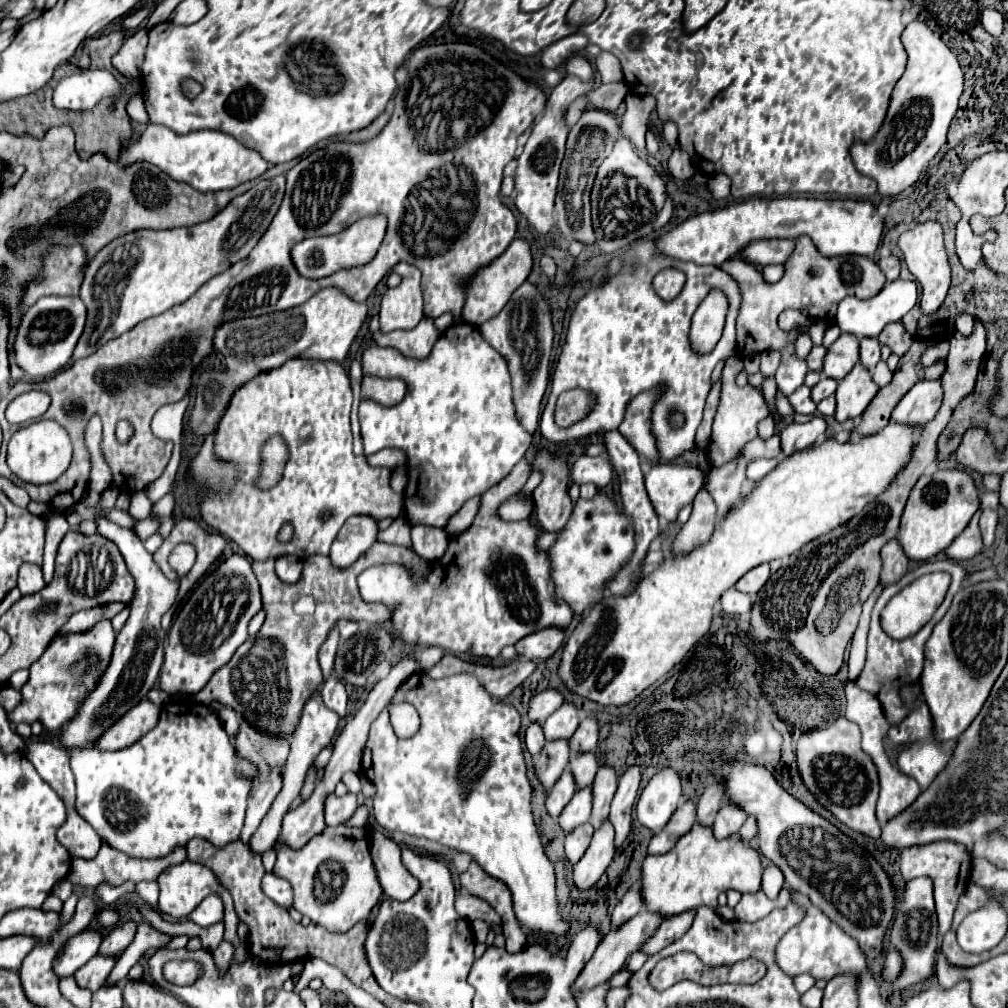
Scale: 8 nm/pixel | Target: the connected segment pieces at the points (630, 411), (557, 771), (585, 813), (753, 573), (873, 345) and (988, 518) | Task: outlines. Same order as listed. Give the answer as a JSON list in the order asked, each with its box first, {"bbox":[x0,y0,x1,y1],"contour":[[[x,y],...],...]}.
[{"bbox":[619,386,663,462],"contour":[[[657,386],[655,390],[647,390],[635,396],[627,406],[623,424],[619,426],[619,432],[629,440],[629,444],[639,452],[639,456],[651,462],[661,460],[657,438],[655,434],[651,434],[651,406],[661,392],[663,390],[659,390]]]},{"bbox":[535,740,569,790],"contour":[[[557,740],[557,742],[547,742],[543,750],[537,754],[535,760],[535,772],[543,786],[549,790],[557,782],[557,778],[563,774],[563,770],[569,764],[569,740]]]},{"bbox":[559,786,591,832],"contour":[[[587,786],[587,790],[575,792],[571,802],[559,816],[559,824],[565,832],[571,832],[579,824],[585,824],[589,818],[591,818],[591,786]]]},{"bbox":[735,564,769,594],"contour":[[[761,564],[761,566],[757,566],[755,570],[749,570],[749,572],[735,584],[735,588],[741,590],[741,592],[747,592],[747,594],[757,594],[757,592],[765,586],[767,578],[769,578],[769,564]]]},{"bbox":[861,338,881,372],"contour":[[[863,338],[861,340],[861,364],[871,372],[877,362],[881,360],[881,354],[879,354],[879,342],[877,338]]]},{"bbox":[979,510,997,550],"contour":[[[983,510],[981,520],[979,520],[979,528],[981,528],[981,536],[983,536],[983,550],[993,544],[995,526],[997,526],[997,512],[995,510]]]}]

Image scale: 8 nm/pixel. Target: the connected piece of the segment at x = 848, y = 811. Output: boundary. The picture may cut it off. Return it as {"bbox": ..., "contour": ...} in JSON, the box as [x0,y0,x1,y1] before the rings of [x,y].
{"bbox":[795,718,881,838],"contour":[[[847,718],[835,720],[825,730],[811,730],[803,734],[795,746],[799,774],[805,786],[815,794],[815,798],[837,816],[839,822],[849,828],[879,838],[881,826],[875,818],[875,802],[879,796],[879,776],[871,762],[871,756],[861,748],[861,732],[855,722]]]}

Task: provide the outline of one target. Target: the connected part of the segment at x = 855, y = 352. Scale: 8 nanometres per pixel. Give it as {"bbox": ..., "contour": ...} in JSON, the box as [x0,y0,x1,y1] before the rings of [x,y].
{"bbox":[823,334,859,380],"contour":[[[841,334],[825,356],[823,372],[829,378],[841,380],[853,370],[857,362],[859,362],[859,340],[853,334]]]}

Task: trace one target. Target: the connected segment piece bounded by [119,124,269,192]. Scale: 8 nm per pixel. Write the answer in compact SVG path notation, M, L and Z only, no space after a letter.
M149 124L139 140L123 148L119 164L133 164L139 160L155 164L157 168L167 172L173 180L191 184L199 192L235 188L243 182L261 176L269 168L269 162L263 162L261 154L255 154L255 150L247 146L243 148L243 144L235 142L235 138L231 138L229 134L215 130L175 134L173 130L167 130L167 126L159 126L159 124Z

